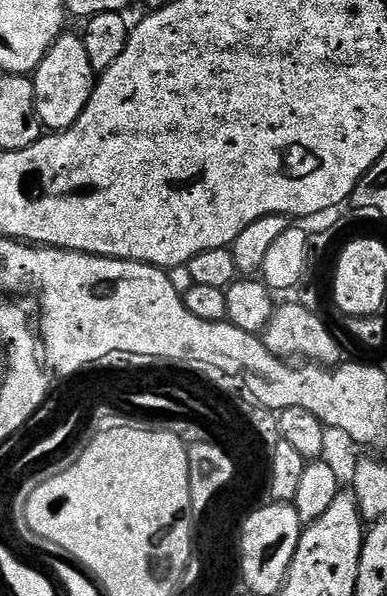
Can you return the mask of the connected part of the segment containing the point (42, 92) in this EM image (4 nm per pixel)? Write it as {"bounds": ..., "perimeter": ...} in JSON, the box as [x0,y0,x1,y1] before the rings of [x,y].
{"bounds":[32,33,95,132],"perimeter":[[[62,33],[47,49],[43,61],[39,61],[37,70],[32,72],[33,92],[35,93],[35,109],[37,119],[46,132],[65,131],[75,121],[79,121],[79,113],[87,109],[87,101],[93,92],[95,73],[91,69],[91,61],[87,58],[84,38],[80,34]]]}

